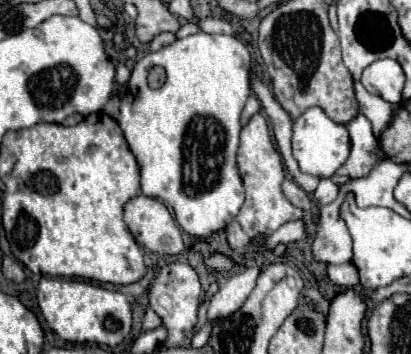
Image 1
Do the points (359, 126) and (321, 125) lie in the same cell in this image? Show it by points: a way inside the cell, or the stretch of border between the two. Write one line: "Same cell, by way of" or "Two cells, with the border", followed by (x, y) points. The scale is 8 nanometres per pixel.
Two cells, with the border (346, 124), (348, 133), (350, 133), (352, 148), (348, 160), (341, 169), (338, 169), (337, 174), (348, 175), (353, 180)

